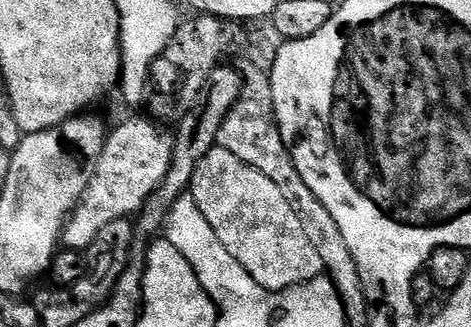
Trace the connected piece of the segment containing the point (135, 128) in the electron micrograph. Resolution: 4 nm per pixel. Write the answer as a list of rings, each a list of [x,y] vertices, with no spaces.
[[[129,118],[121,122],[117,127],[108,131],[105,139],[105,147],[95,164],[95,172],[83,192],[80,202],[73,209],[63,227],[63,242],[68,249],[88,251],[88,246],[108,228],[112,222],[120,218],[136,215],[145,206],[145,202],[159,188],[163,176],[167,176],[167,168],[171,168],[171,156],[173,155],[174,135],[169,134],[168,129],[162,128],[156,121],[145,118]]]

